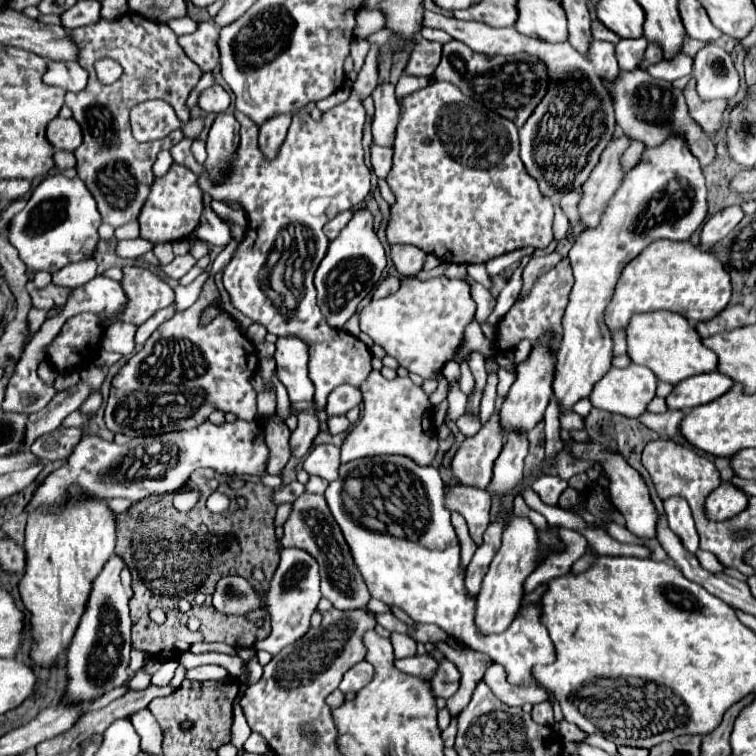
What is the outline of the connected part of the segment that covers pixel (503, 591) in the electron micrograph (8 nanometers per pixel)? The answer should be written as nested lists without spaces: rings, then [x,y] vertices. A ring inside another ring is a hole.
[[[513,516],[509,526],[503,532],[503,544],[495,554],[489,572],[483,578],[481,592],[477,594],[477,610],[475,610],[475,626],[481,634],[499,634],[509,628],[513,618],[519,612],[519,602],[523,596],[525,578],[539,564],[539,540],[537,530],[527,518]]]

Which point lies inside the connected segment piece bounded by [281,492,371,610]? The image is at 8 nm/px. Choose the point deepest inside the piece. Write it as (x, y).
(310, 526)

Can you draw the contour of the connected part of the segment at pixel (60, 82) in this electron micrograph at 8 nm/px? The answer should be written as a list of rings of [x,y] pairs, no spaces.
[[[49,62],[43,82],[67,92],[81,92],[87,86],[87,72],[77,62]]]

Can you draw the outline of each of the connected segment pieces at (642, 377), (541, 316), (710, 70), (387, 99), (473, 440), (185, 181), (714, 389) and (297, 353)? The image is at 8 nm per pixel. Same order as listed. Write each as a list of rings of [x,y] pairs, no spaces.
[[[631,364],[627,368],[611,368],[593,388],[589,400],[595,408],[599,410],[607,410],[607,412],[615,412],[627,418],[639,418],[641,414],[647,412],[647,404],[655,398],[655,390],[657,390],[657,376],[639,364]]]
[[[565,258],[553,270],[539,276],[533,290],[529,292],[529,296],[515,302],[515,306],[508,311],[502,321],[499,321],[499,326],[497,326],[497,346],[501,350],[513,350],[517,346],[517,342],[523,340],[523,338],[527,338],[527,340],[531,340],[535,344],[541,334],[553,332],[555,338],[553,338],[551,346],[553,346],[553,350],[557,350],[559,344],[561,344],[561,332],[563,332],[561,316],[565,312],[571,288],[573,288],[573,274],[571,274],[571,264]]]
[[[707,44],[697,52],[693,58],[693,76],[697,80],[697,94],[705,100],[729,100],[739,90],[733,58],[715,44]]]
[[[377,84],[371,98],[375,100],[375,118],[373,118],[373,138],[379,146],[393,146],[395,128],[397,128],[397,98],[393,84]]]
[[[493,412],[491,418],[481,426],[475,436],[463,440],[461,448],[453,458],[453,472],[459,482],[467,486],[487,488],[493,474],[493,462],[503,448],[503,426],[499,412]]]
[[[172,164],[169,172],[162,178],[155,178],[151,186],[151,194],[141,210],[139,226],[141,226],[141,238],[151,244],[161,242],[177,242],[183,236],[189,236],[199,226],[199,216],[203,210],[203,192],[197,186],[197,176],[178,164]]]
[[[721,372],[697,374],[697,376],[691,376],[691,378],[679,382],[665,400],[667,400],[669,408],[691,410],[695,406],[707,404],[707,402],[723,396],[725,392],[729,392],[731,386],[733,386],[733,380],[729,380]]]
[[[279,338],[275,360],[279,360],[279,380],[285,384],[291,402],[311,402],[313,382],[309,382],[309,348],[299,338]]]

